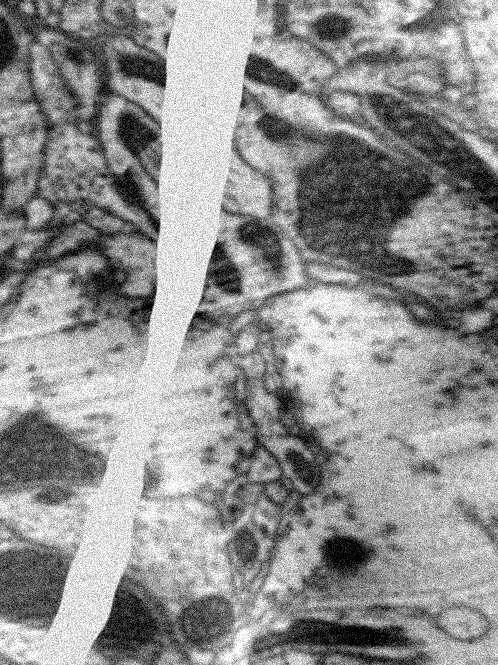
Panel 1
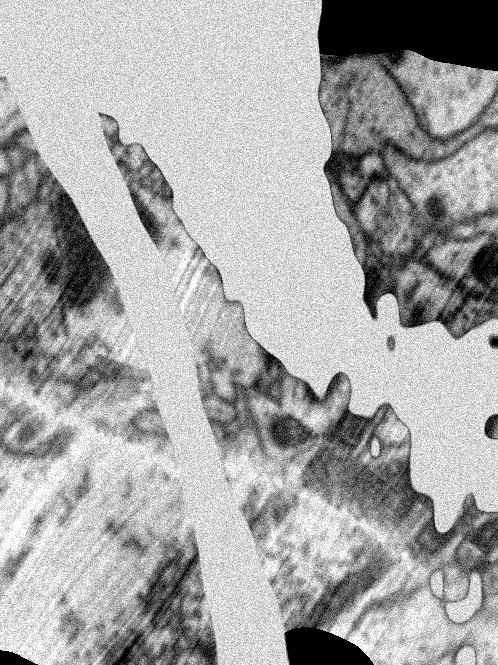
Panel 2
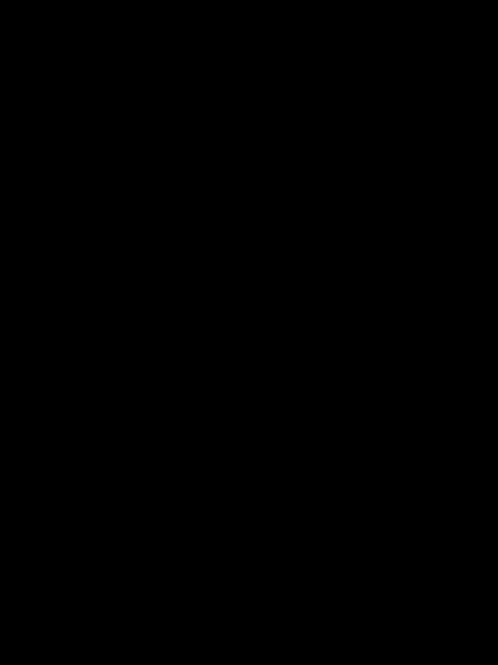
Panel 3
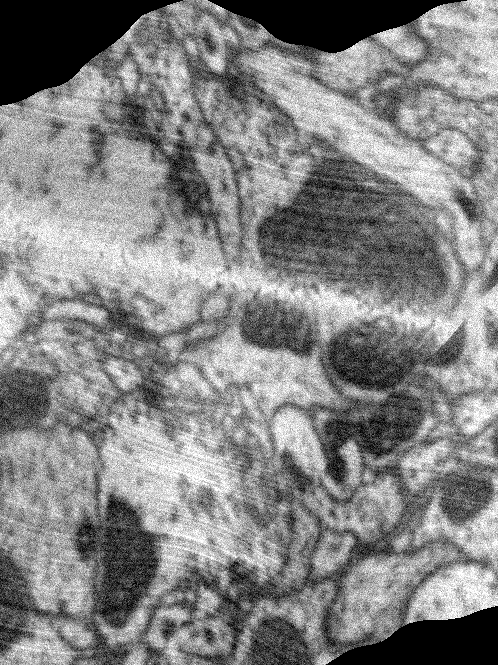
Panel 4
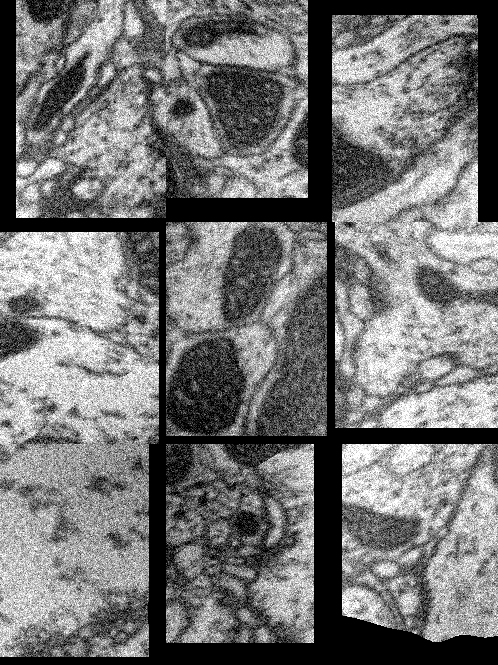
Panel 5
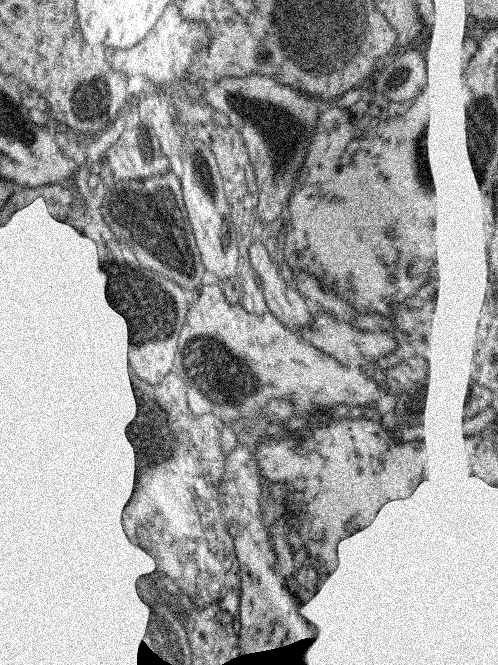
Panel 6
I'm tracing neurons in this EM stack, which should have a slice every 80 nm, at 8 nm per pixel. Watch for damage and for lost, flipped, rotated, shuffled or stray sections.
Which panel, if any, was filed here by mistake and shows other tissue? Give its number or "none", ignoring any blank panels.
none

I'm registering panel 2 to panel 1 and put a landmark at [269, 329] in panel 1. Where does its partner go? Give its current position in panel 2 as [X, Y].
[235, 414]

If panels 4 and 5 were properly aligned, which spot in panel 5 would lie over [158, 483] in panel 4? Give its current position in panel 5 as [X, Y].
[65, 382]

